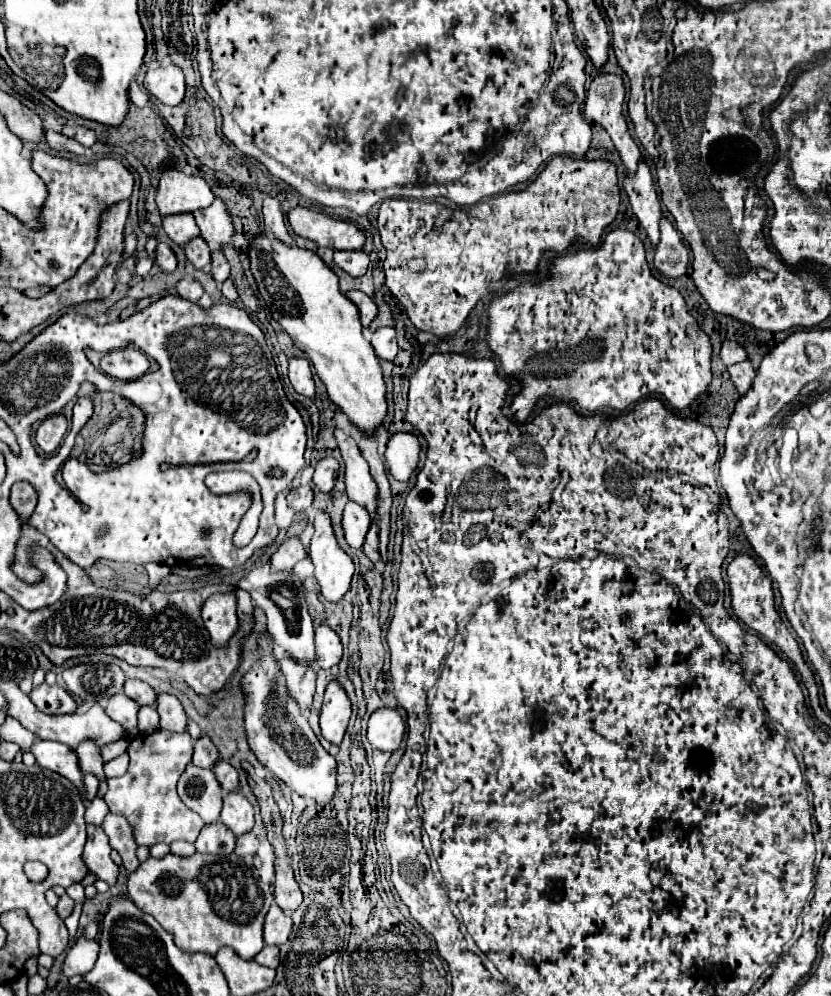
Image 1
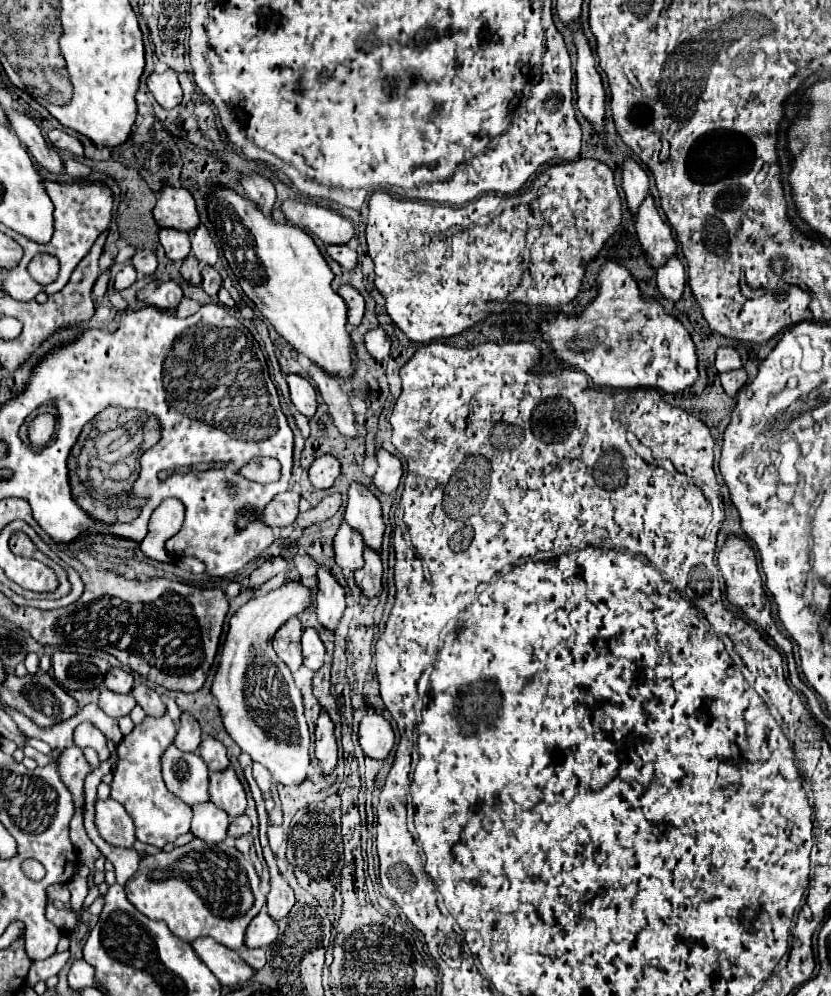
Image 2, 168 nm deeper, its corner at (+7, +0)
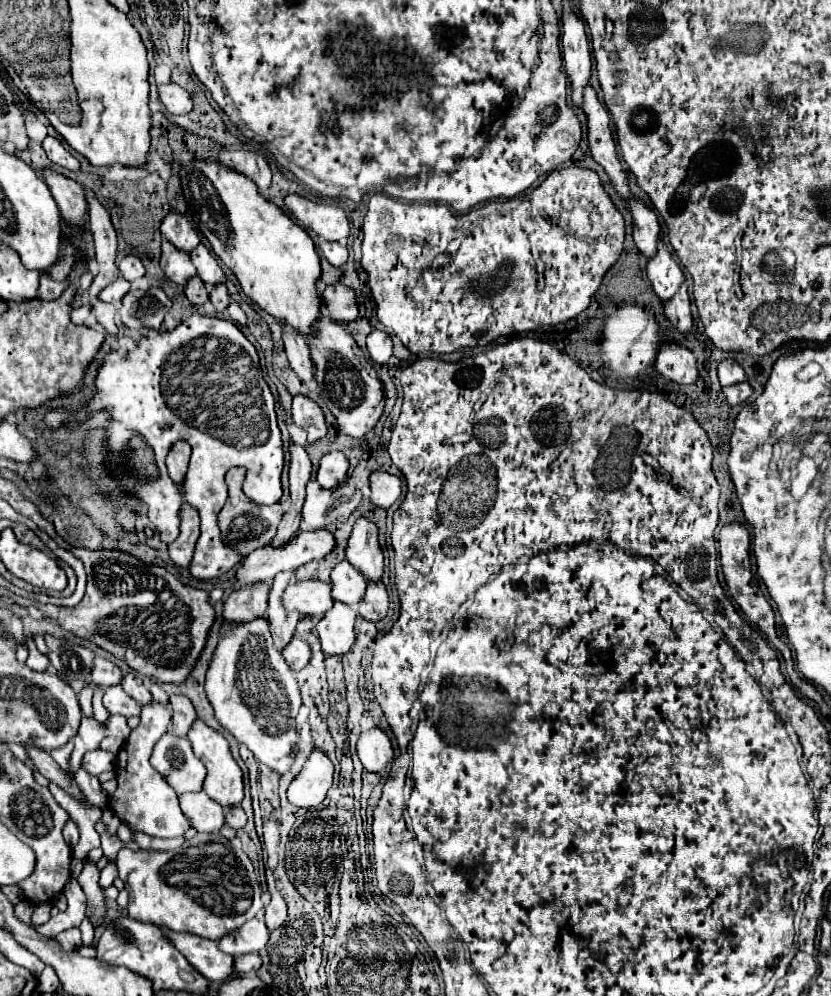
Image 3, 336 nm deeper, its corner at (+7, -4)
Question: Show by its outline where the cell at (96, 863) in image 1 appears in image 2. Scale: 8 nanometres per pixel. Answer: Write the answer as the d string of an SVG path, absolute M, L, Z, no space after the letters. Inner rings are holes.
M75 745L65 749L59 757L59 771L61 771L65 785L73 793L75 807L81 807L83 805L83 781L91 773L91 765L87 763L83 749Z

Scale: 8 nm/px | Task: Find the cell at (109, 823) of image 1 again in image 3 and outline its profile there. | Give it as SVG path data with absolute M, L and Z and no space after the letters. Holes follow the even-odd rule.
M79 769L79 771L75 773L75 783L77 783L77 787L79 787L81 793L83 793L83 797L85 797L89 803L93 803L93 805L97 805L97 807L101 807L101 809L109 807L109 799L107 799L107 795L105 795L105 791L101 789L101 783L99 783L97 777L89 777L89 773L85 773L83 769Z

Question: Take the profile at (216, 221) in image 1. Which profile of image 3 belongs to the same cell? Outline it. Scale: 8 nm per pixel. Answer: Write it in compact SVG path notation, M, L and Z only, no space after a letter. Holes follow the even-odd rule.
M199 243L199 245L191 251L191 261L193 261L195 269L197 269L197 275L203 279L205 285L213 287L213 285L217 285L217 283L221 283L221 281L225 279L223 269L219 267L215 255L213 255L205 245Z

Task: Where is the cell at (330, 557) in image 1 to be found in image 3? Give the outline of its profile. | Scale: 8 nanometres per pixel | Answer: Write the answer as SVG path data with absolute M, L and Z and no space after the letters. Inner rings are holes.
M333 601L333 607L323 615L323 619L315 627L325 655L343 655L351 649L355 641L355 617L357 613L353 607L341 601Z

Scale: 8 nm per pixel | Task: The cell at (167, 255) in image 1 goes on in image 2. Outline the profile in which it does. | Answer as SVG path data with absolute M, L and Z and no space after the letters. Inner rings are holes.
M139 249L139 251L135 251L135 255L131 257L131 265L133 265L139 273L153 275L153 273L157 271L157 257L155 257L153 251Z

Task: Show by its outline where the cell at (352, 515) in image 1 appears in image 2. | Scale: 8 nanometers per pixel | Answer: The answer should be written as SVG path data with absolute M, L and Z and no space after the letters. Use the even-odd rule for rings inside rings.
M341 525L335 537L335 563L343 569L345 575L355 573L363 567L363 541L359 533L349 529L349 525Z

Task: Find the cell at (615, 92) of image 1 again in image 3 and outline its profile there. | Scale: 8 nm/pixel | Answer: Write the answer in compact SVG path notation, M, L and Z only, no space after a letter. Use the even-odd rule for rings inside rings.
M631 197L627 207L629 207L631 215L633 215L633 239L635 239L635 245L639 247L639 251L645 257L651 259L653 253L657 251L657 235L659 235L657 215L639 197Z

